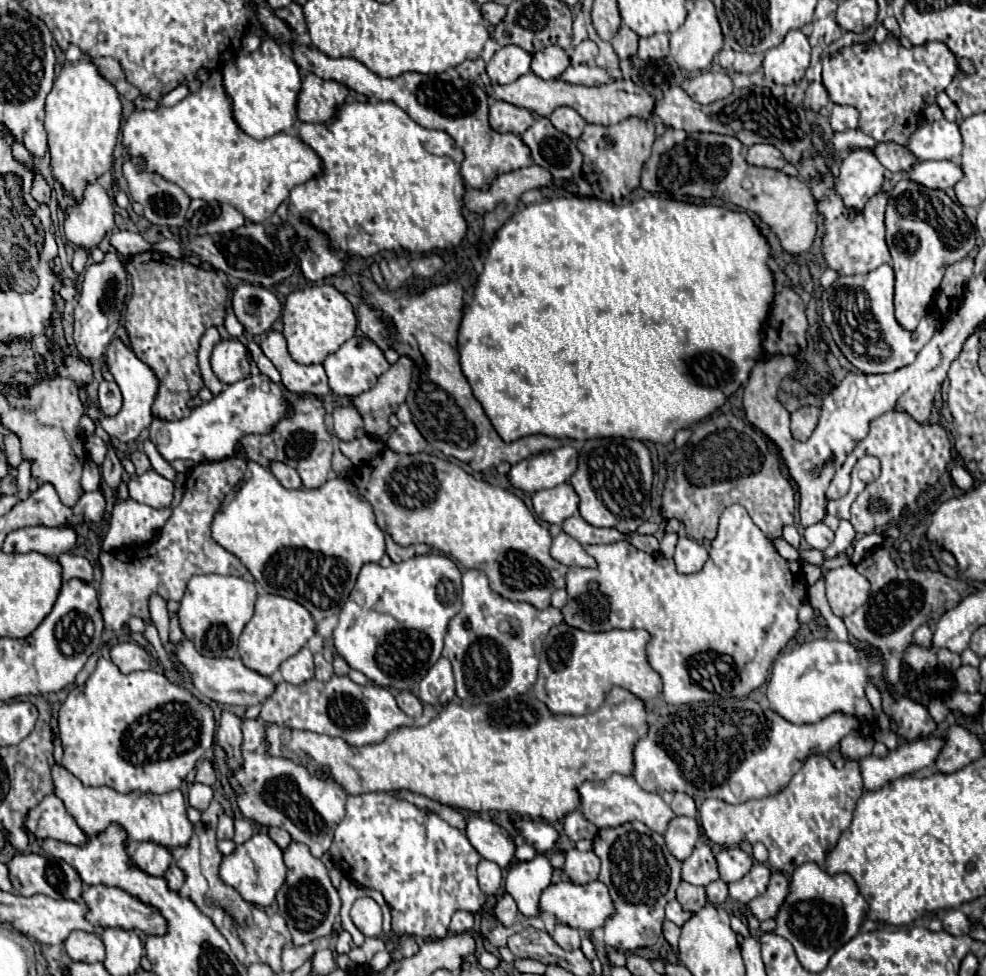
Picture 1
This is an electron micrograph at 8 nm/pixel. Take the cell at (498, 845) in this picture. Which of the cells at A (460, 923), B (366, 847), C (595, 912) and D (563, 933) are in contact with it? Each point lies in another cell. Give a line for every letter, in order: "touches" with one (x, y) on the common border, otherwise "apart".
A: apart
B: touches (472, 845)
C: apart
D: apart

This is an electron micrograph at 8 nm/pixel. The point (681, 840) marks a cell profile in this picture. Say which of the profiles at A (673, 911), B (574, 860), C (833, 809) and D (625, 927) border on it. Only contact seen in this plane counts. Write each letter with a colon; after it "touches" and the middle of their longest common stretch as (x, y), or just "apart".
A: apart
B: apart
C: touches (699, 825)
D: touches (669, 849)

